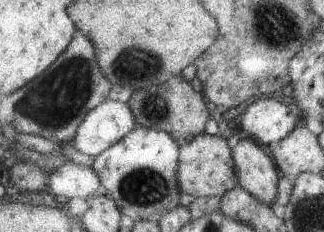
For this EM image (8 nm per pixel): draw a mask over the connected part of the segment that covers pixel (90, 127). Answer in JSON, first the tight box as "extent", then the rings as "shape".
{"extent":[72,99,137,157],"shape":[[[106,99],[80,124],[72,141],[73,149],[92,157],[99,156],[136,126],[137,117],[129,103]]]}

